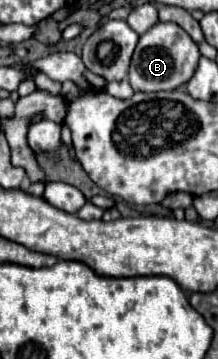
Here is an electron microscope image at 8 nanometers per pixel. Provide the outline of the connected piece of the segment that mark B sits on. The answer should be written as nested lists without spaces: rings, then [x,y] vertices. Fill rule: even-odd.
[[[157,23],[139,37],[127,79],[135,91],[171,91],[189,81],[199,55],[197,43],[177,23]]]

